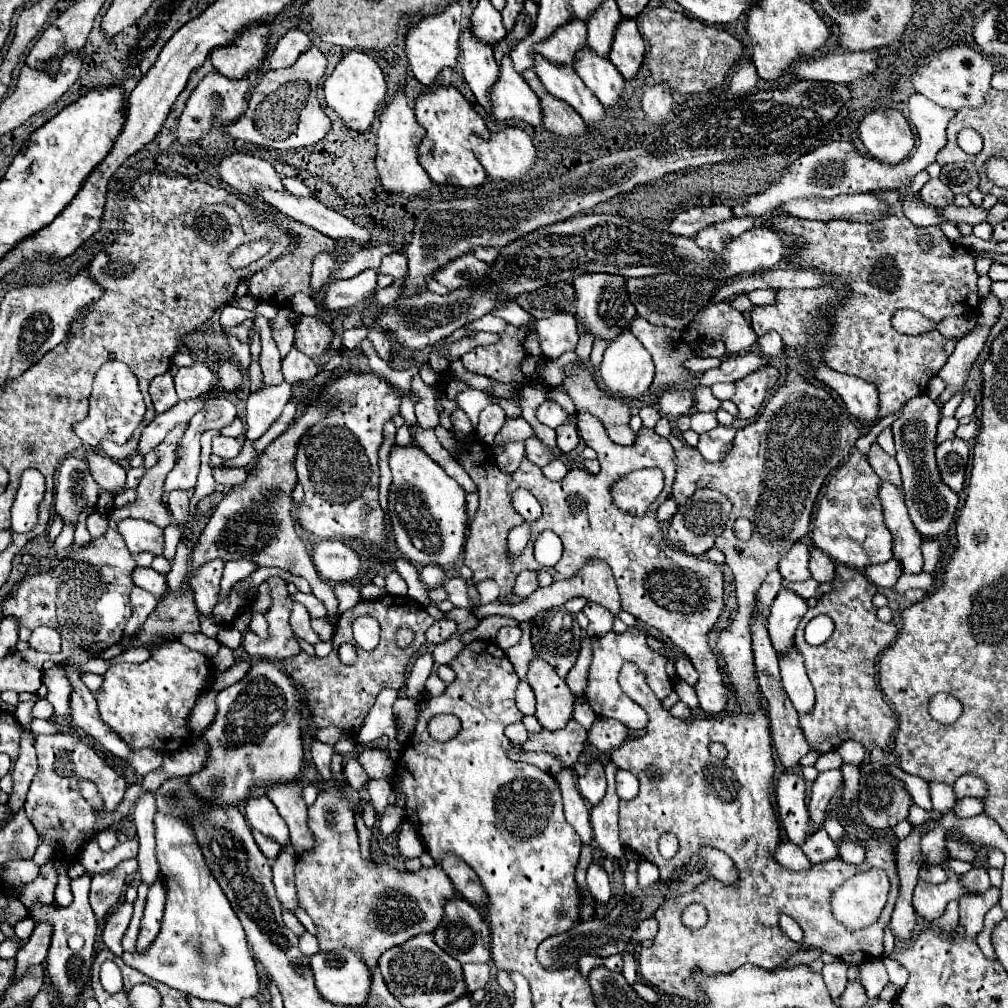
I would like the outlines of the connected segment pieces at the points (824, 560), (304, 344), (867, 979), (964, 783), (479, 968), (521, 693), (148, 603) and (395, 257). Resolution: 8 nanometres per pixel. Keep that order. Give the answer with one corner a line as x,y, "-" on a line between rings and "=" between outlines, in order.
811,546
809,548
809,572
817,582
831,582
835,564
823,550
=
299,316
295,324
297,350
307,356
319,356
333,340
333,330
313,316
=
867,960
859,966
861,970
861,984
865,988
865,994
869,1000
875,1000
879,998
879,992
889,984
889,978
887,978
887,970
883,966
881,960
=
965,774
955,782
956,802
965,797
975,797
982,799
987,795
987,786
983,778
973,776
973,774
=
463,964
463,972
469,992
485,988
489,980
489,964
=
519,682
517,686
517,708
523,712
523,714
533,714
535,712
535,696
533,696
533,690
527,682
=
139,586
131,588
131,596
129,598
131,598
131,610
133,610
133,614
131,614
131,618
127,622
127,628
125,628
125,636
127,638
131,638
131,634
139,632
139,628
143,626
143,622
147,620
147,616
157,606
157,598
151,592
147,592
147,590
139,588
=
393,252
393,254
383,256
381,266
379,266
379,272
381,272
381,274
389,274
389,276
393,276
395,280
405,278
405,276
407,276
407,258
405,258
405,254

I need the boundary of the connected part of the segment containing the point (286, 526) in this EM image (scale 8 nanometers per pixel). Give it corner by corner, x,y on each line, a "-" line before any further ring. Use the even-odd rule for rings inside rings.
321,402
319,406
309,406
307,410
301,412
301,416
289,426
285,434
275,438
265,452
259,454
257,466
249,472
247,482
229,494
221,498
217,508
213,510
209,522
205,524
193,554
191,554
191,566
187,576
201,568
205,562
211,562
215,558
223,560
251,560
257,566
277,566
277,568
287,568
289,572
303,576
309,584
313,594
325,604
327,612
333,614
337,610
337,596
333,588
319,578
315,572
315,566
311,562
307,546
297,538
293,516
291,516
291,492
297,482
295,474
295,446
299,438
307,432
307,426
313,426
327,410
333,410
331,402

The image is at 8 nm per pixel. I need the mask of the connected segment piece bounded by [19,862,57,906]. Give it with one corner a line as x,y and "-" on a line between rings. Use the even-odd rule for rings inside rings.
51,862
41,866
41,874
35,882
25,884
21,888
19,900
25,906
33,906
33,902
53,902
55,900
55,886
57,886
57,872
-
23,896
23,898
21,898

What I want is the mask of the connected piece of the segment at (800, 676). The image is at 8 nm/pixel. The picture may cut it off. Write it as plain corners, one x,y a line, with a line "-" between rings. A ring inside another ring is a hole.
793,648
789,654
779,658
781,664
781,676
783,676
783,686
787,690
787,696
793,704
793,708
799,714
807,714
815,706
815,692
813,686
807,678
805,666
803,666
803,656
799,654
797,648

